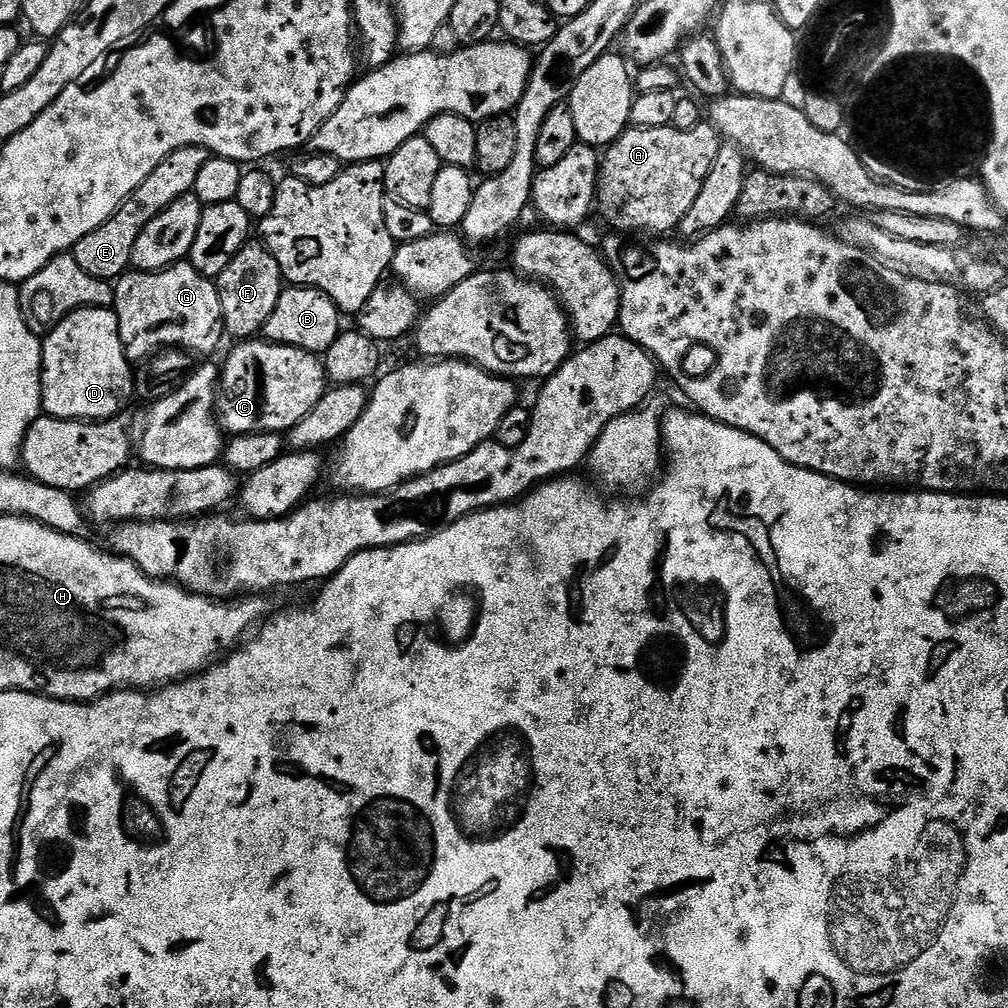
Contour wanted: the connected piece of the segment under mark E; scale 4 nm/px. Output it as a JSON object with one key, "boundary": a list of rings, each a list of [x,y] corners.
{"boundary":[[[183,148],[174,150],[174,154],[158,165],[154,174],[130,194],[122,202],[122,206],[98,230],[90,230],[86,238],[79,240],[76,245],[70,249],[70,254],[90,274],[90,278],[98,278],[115,282],[124,275],[125,272],[132,268],[132,255],[134,254],[134,245],[138,243],[138,237],[141,236],[142,230],[170,206],[170,202],[178,202],[178,198],[189,195],[195,189],[198,182],[198,174],[202,171],[202,166],[210,159],[210,154],[204,148]]]}

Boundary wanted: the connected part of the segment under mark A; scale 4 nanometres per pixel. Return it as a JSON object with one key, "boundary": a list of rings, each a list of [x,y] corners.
{"boundary":[[[702,122],[694,126],[694,130],[678,130],[671,126],[625,128],[624,133],[616,141],[607,145],[600,161],[599,207],[616,207],[608,220],[609,226],[617,228],[620,232],[675,233],[686,218],[686,214],[690,214],[690,206],[694,206],[702,190],[702,182],[706,182],[706,174],[710,174],[710,166],[714,166],[714,158],[718,158],[721,143],[720,131],[711,122]]]}

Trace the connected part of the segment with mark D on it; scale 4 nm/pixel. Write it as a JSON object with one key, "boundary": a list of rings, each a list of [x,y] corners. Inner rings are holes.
{"boundary":[[[79,308],[55,325],[41,343],[40,397],[43,413],[56,420],[115,419],[125,410],[130,400],[135,399],[136,374],[124,352],[118,318],[112,308]]]}

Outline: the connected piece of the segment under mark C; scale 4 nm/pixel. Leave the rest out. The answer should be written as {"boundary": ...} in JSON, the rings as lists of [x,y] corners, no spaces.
{"boundary":[[[263,338],[245,340],[235,347],[222,363],[218,389],[220,426],[232,436],[250,436],[255,432],[287,433],[318,406],[329,387],[325,361],[317,353],[273,344]]]}

